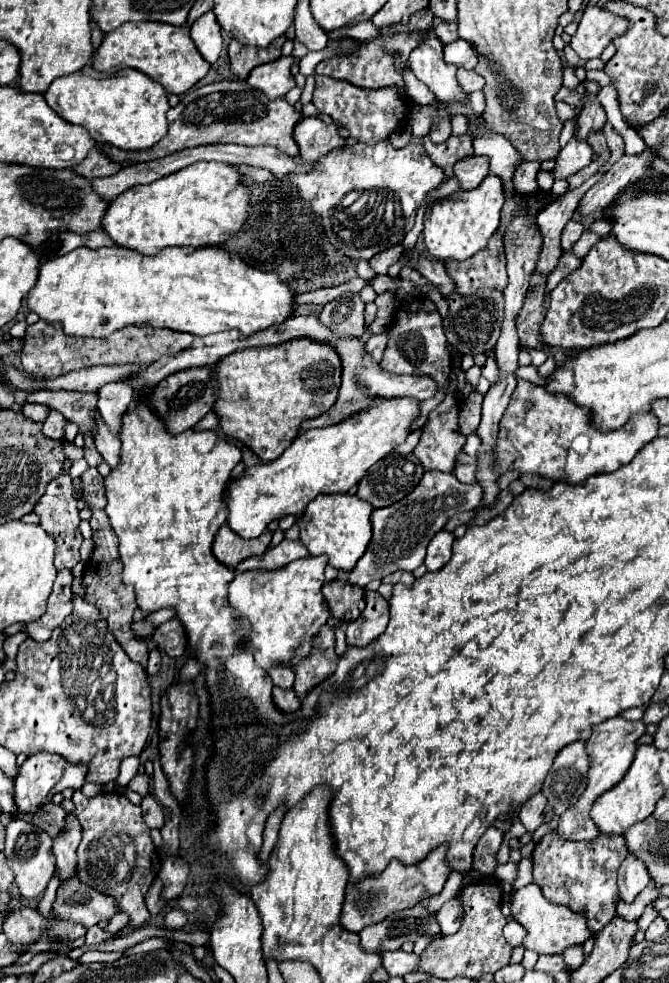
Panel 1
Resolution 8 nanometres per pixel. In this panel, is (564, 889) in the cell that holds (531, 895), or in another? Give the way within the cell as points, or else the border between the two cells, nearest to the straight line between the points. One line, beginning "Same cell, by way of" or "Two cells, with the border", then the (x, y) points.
Two cells, with the border (532, 882), (541, 888), (544, 897), (550, 902), (566, 905), (571, 911), (580, 913), (585, 917), (587, 927), (593, 935)

